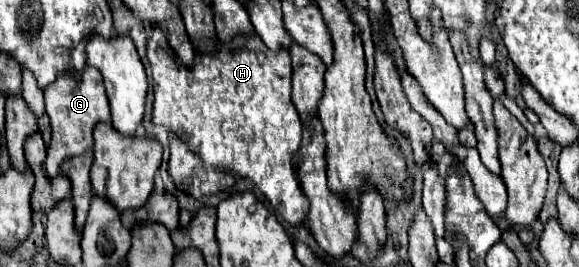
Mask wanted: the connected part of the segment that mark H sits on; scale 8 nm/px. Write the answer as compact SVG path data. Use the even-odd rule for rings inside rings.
M158 26L150 28L148 60L152 64L154 78L152 122L156 126L164 126L170 134L180 138L186 146L192 148L192 152L198 158L202 158L204 164L212 166L214 170L224 170L232 176L252 180L256 188L268 198L278 216L282 216L292 226L300 226L308 218L310 202L304 196L296 168L290 162L292 154L298 152L302 144L302 122L296 114L296 108L292 106L290 54L272 54L272 50L268 50L258 36L248 40L240 38L240 42L232 42L232 46L224 46L222 42L218 44L218 54L198 54L194 68L188 70L172 54L172 48L168 46L164 32Z

